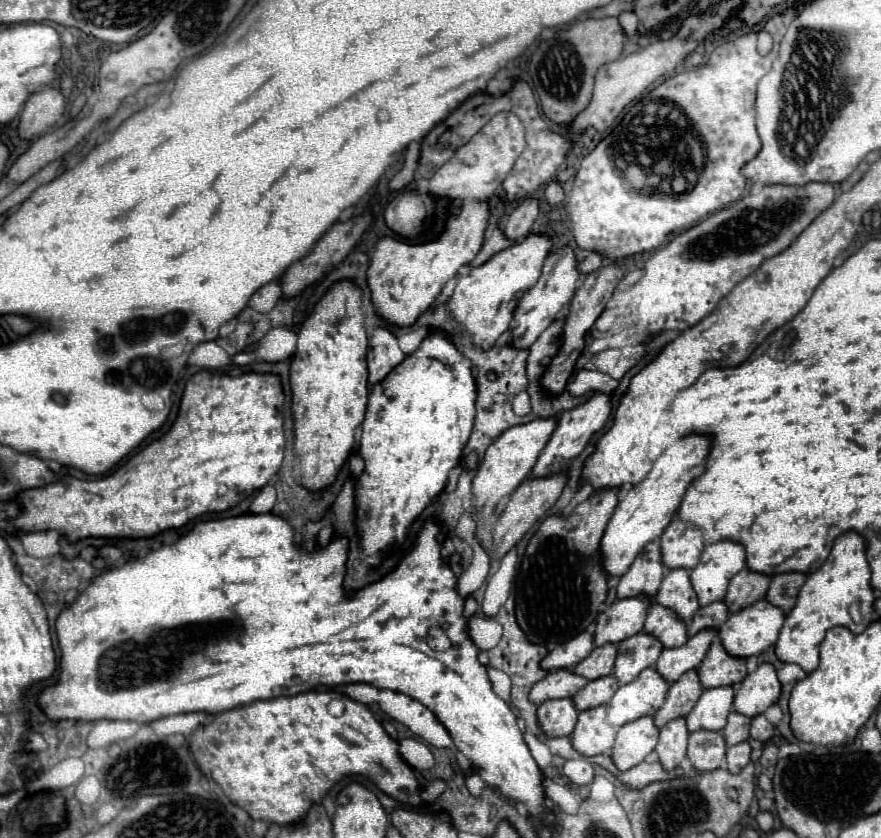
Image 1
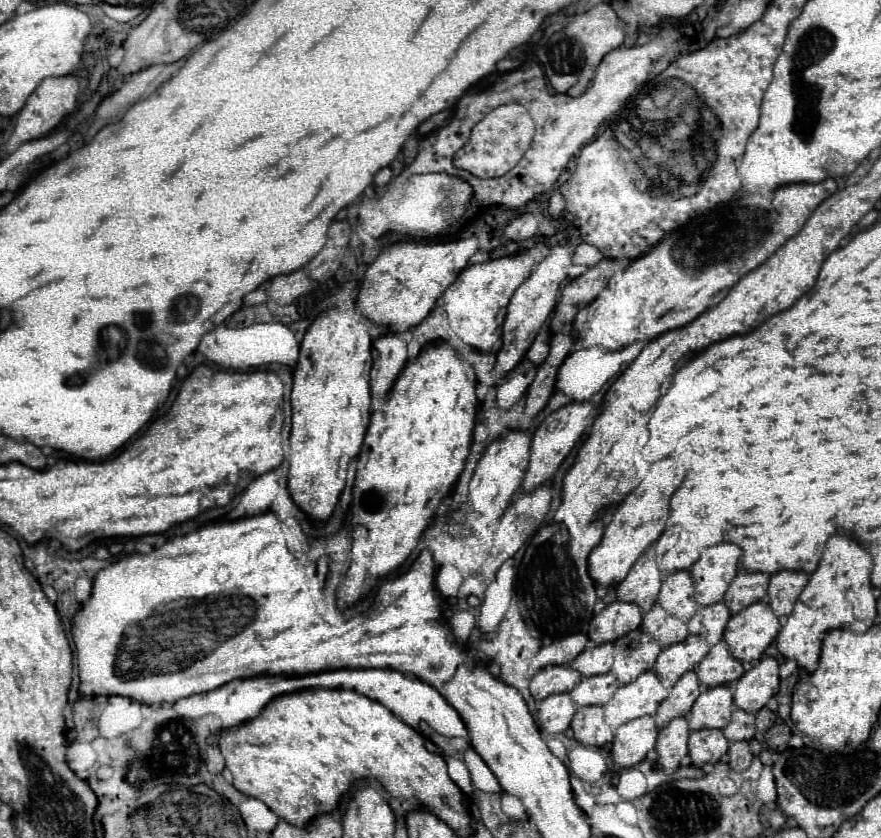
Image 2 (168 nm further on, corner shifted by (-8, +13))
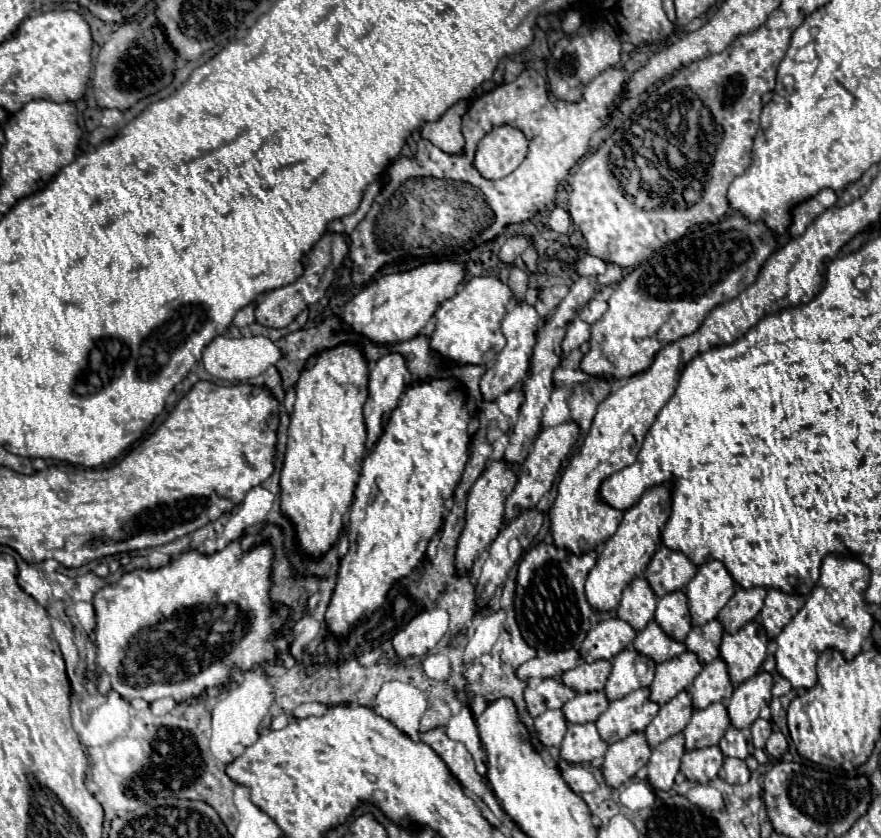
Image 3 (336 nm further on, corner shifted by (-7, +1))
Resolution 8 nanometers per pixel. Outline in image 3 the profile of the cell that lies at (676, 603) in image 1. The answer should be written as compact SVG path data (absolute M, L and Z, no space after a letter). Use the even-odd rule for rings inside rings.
M684 592L666 594L666 598L658 600L654 622L676 642L684 642L690 632L690 614L686 606Z

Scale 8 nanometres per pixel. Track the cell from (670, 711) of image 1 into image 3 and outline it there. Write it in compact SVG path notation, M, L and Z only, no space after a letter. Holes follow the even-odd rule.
M680 692L670 702L662 704L654 720L646 726L644 738L648 746L658 746L660 742L668 740L674 734L680 734L692 716L692 698L688 692Z

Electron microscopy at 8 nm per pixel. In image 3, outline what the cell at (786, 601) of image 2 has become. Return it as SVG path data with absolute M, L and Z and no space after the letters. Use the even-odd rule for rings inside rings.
M768 590L764 608L760 610L760 624L764 626L766 636L774 640L782 626L786 626L786 622L790 622L790 618L794 618L794 614L804 606L804 602L804 596L790 596L780 590Z

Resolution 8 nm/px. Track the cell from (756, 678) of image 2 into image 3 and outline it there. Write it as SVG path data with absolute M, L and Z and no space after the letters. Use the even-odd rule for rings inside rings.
M764 670L758 672L754 678L742 682L726 704L730 724L734 728L750 728L752 722L758 718L760 708L772 700L770 690L772 690L772 676Z

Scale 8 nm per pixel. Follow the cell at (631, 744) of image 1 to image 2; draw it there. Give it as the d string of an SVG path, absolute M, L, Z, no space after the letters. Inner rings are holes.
M649 714L625 722L615 732L615 742L613 742L615 762L619 766L635 766L647 756L651 748L655 748L657 736L659 736L659 726Z

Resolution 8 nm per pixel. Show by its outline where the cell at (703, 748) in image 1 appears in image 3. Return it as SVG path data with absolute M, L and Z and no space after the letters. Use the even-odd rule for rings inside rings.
M708 746L702 750L692 750L686 752L682 756L682 766L680 772L686 776L686 780L690 782L698 782L698 784L708 784L710 780L714 780L722 768L722 752L718 750L718 746Z

